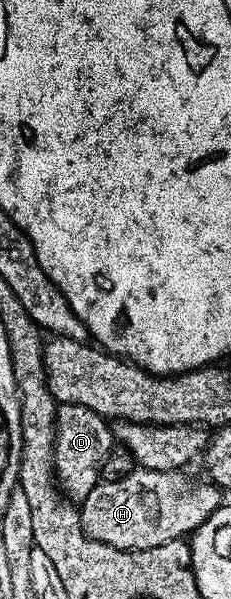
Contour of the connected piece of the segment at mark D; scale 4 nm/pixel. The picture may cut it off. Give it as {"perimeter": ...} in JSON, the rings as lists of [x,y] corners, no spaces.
{"perimeter":[[[58,404],[57,419],[54,424],[53,465],[54,472],[61,482],[64,494],[80,503],[99,483],[101,465],[114,448],[110,422],[97,412],[82,404]]]}

